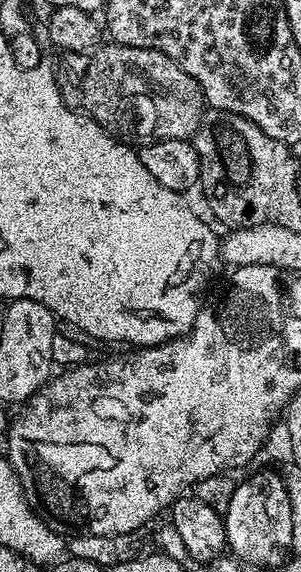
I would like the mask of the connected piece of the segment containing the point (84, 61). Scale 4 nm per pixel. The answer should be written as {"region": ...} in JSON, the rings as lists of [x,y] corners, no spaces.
{"region":[[[109,45],[84,54],[61,55],[65,85],[74,89],[77,105],[119,142],[138,148],[160,140],[193,139],[204,113],[200,84],[164,52]]]}

